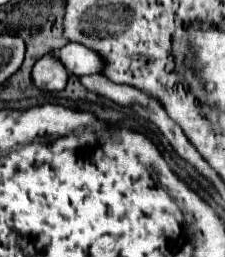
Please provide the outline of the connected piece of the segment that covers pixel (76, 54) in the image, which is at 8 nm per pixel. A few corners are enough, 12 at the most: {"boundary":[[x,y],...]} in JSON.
{"boundary":[[68,43],[56,51],[72,75],[92,75],[102,69],[94,51]]}

